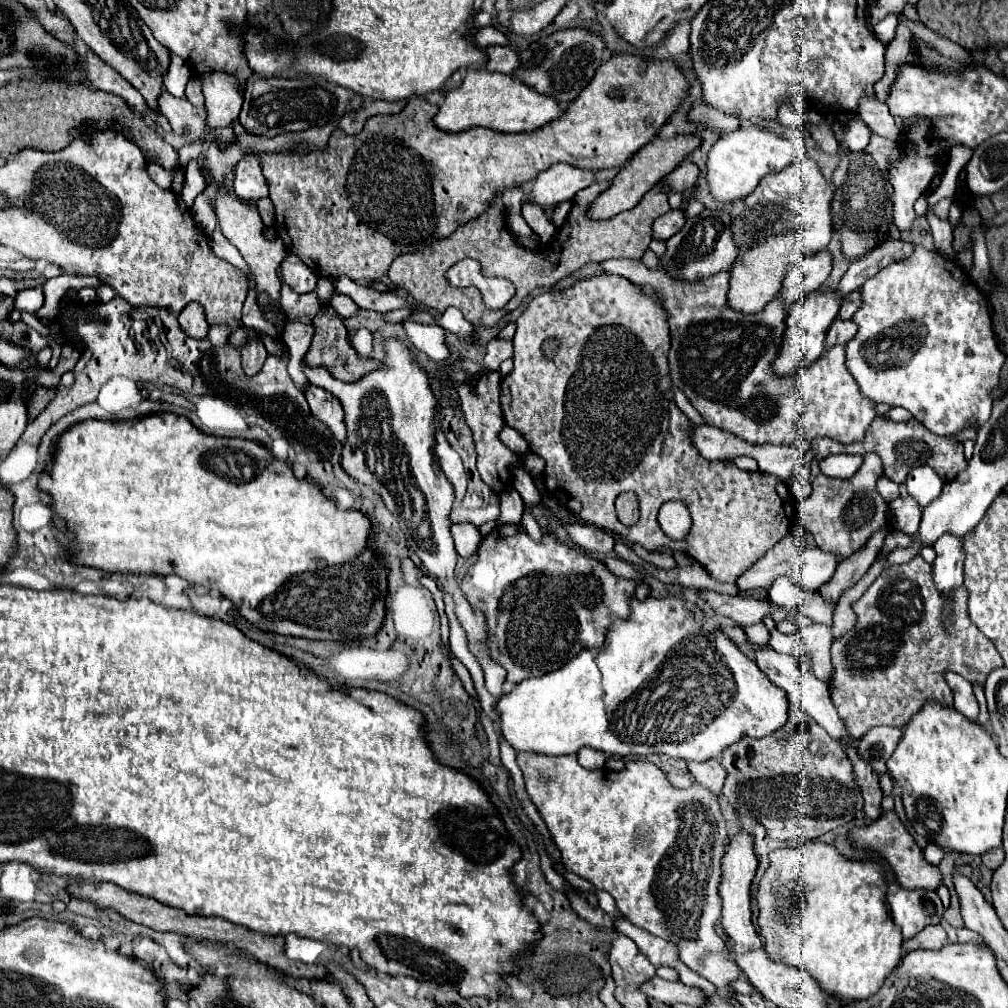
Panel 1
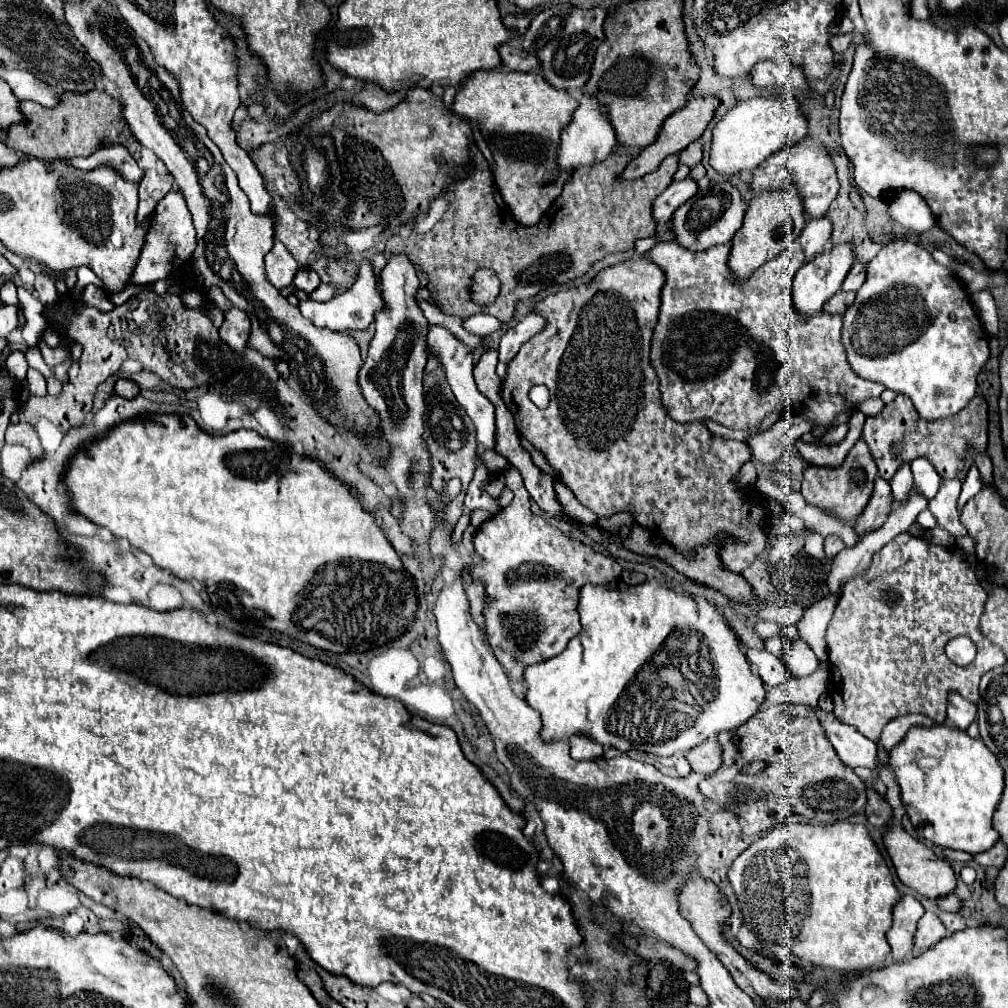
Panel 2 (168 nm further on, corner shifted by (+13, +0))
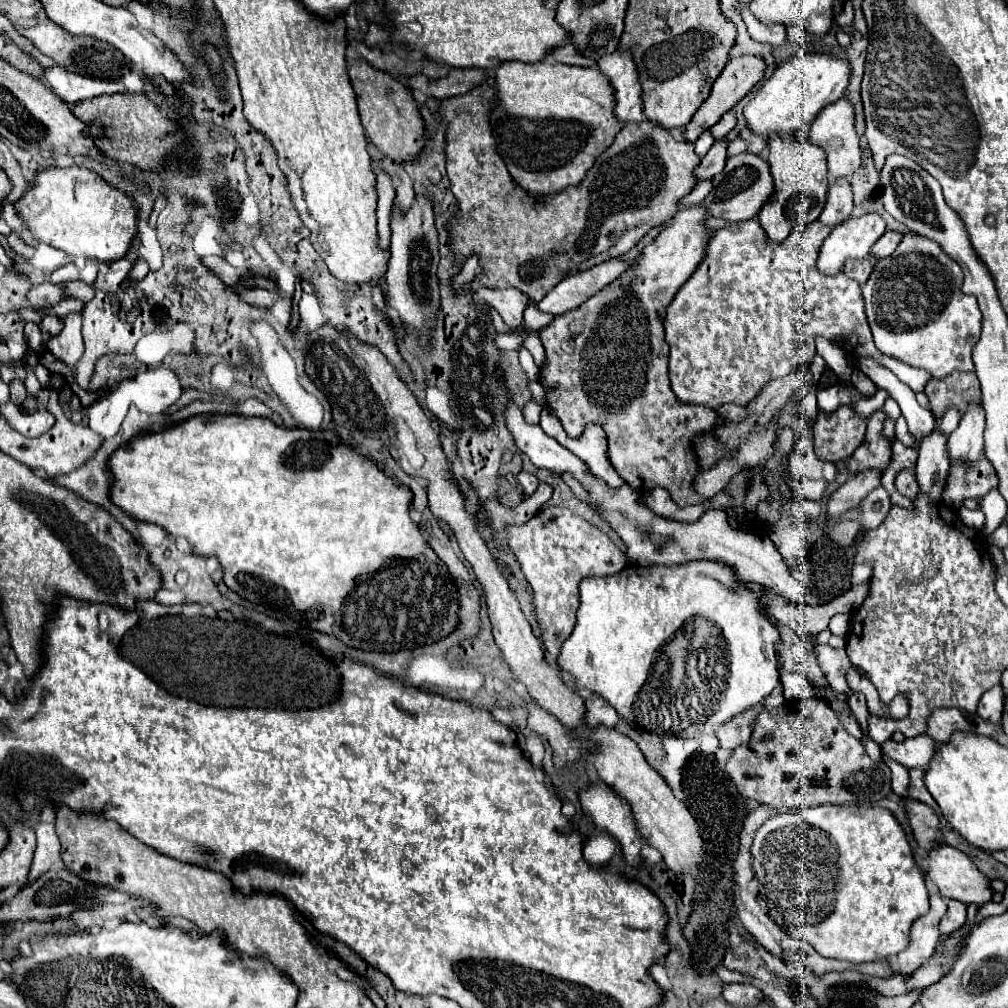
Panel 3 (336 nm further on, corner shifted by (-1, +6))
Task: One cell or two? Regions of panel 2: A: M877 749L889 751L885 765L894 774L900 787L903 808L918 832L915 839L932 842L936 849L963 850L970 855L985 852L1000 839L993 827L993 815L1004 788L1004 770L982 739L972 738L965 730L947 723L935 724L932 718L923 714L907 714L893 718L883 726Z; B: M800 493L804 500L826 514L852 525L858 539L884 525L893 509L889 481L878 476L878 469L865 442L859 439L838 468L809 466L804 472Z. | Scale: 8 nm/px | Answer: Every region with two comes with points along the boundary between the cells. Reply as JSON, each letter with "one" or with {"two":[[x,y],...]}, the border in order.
{"A":{"two":[[934,724],[917,724],[912,726],[888,750]]},"B":{"two":[[878,476],[874,480],[872,493],[866,505],[853,525]]}}

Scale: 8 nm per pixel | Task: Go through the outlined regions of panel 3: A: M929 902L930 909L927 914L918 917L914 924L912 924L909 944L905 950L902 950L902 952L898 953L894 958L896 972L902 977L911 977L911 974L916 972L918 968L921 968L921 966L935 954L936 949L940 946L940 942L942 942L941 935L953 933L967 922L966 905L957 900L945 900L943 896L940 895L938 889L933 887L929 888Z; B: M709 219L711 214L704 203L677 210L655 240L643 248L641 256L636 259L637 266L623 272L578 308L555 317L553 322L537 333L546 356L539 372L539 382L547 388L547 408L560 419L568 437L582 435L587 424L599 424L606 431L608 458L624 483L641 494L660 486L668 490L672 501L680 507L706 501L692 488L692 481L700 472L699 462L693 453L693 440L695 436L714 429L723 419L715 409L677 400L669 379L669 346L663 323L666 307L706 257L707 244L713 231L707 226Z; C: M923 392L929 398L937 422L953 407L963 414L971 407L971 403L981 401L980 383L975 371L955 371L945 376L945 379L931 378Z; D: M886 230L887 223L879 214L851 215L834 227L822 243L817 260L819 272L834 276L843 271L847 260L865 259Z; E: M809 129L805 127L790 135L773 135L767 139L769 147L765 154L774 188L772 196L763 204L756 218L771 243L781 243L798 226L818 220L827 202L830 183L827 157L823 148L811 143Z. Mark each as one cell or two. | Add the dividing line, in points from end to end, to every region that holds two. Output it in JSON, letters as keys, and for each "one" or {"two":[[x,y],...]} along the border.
{"A":{"two":[[947,900],[945,913],[938,925],[938,930],[941,934]]},"B":"one","C":"one","D":"one","E":"one"}

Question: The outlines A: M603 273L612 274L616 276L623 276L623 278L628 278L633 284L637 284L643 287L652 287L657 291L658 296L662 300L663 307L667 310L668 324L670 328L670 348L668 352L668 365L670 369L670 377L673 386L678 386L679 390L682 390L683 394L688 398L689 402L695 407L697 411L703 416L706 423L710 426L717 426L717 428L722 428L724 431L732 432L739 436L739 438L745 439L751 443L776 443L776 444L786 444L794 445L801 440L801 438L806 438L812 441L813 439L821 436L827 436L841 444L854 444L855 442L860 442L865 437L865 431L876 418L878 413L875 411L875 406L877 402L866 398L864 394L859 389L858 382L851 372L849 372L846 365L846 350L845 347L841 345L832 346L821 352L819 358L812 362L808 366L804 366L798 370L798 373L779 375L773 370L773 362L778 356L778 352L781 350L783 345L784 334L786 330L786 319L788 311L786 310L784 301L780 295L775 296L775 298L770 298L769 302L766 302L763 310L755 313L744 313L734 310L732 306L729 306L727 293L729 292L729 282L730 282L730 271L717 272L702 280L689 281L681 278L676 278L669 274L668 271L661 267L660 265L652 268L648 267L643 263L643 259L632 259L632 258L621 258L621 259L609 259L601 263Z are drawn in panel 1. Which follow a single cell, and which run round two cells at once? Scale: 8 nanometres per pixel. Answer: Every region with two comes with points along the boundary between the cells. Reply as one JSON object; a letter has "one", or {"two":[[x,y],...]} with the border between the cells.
{"A":"one"}

